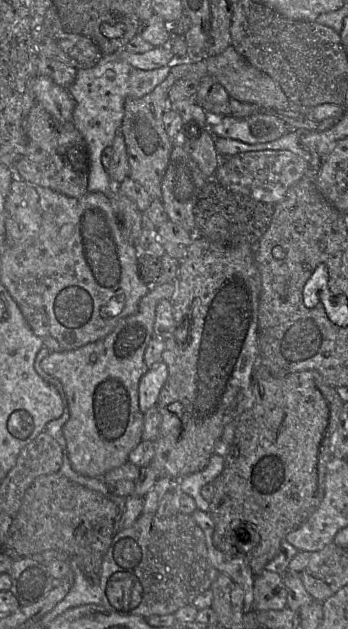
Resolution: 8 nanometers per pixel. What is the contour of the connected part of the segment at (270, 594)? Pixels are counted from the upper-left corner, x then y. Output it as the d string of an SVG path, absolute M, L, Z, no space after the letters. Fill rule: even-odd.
M265 569L255 576L254 611L282 610L287 607L287 595L282 574Z

